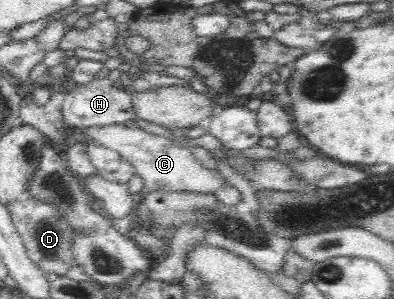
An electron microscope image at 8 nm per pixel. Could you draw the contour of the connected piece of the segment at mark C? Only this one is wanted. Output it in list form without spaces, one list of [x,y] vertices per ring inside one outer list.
[[[125,124],[100,125],[98,127],[83,128],[80,131],[84,143],[90,142],[114,150],[124,157],[144,180],[144,192],[154,189],[171,189],[172,191],[208,191],[218,190],[225,182],[218,170],[210,172],[200,167],[192,155],[192,149],[184,148],[166,137],[151,134],[136,125],[127,127]]]

